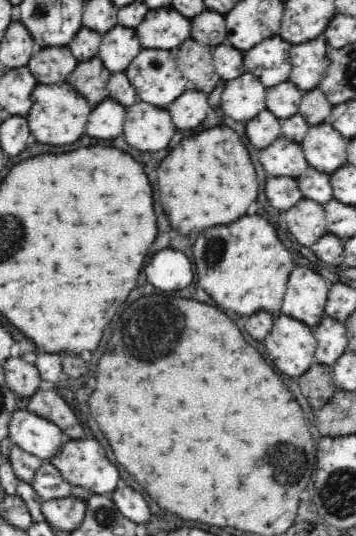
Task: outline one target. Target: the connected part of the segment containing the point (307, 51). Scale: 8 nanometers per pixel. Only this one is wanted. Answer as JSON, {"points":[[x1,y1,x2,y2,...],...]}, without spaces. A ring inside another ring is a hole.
{"points":[[316,37,314,41,306,41,302,45,292,45,290,49,290,65,294,65,290,73,290,81,297,85,300,91,310,91,318,87,322,75,326,73,326,39]]}

